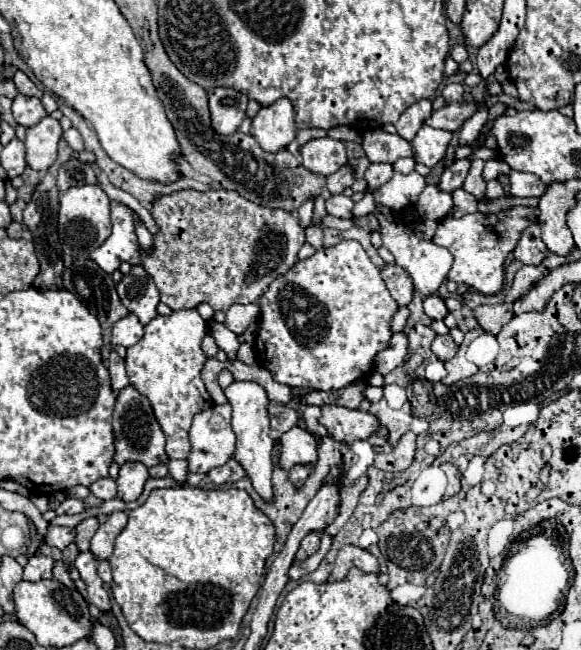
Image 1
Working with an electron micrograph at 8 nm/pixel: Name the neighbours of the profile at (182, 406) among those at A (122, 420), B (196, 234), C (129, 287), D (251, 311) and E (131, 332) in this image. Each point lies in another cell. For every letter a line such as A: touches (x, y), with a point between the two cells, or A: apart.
A: touches (154, 416)
B: touches (184, 308)
C: touches (150, 320)
D: apart
E: touches (140, 338)

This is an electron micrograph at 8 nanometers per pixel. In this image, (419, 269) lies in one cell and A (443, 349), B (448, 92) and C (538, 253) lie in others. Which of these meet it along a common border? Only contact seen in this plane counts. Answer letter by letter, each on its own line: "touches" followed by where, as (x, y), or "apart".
A: apart
B: apart
C: apart

